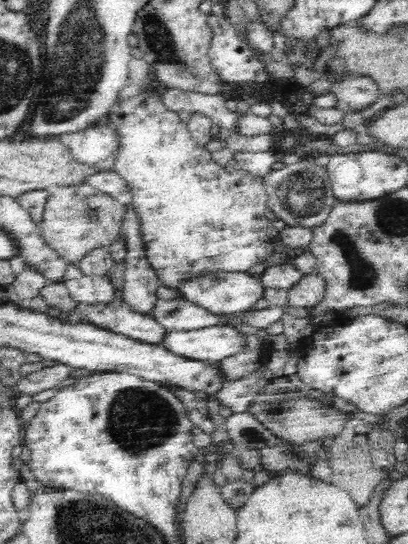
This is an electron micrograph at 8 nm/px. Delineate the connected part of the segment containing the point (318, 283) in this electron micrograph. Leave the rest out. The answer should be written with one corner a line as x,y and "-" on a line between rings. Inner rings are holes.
314,271
304,275
287,292
287,303
296,308
306,308
310,310
316,307
325,296
325,278

